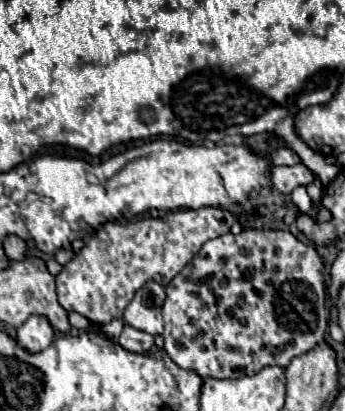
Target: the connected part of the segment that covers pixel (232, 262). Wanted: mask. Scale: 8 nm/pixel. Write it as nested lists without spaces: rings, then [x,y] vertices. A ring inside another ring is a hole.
[[[243,229],[239,235],[227,233],[207,241],[185,269],[165,287],[165,351],[183,369],[193,369],[201,377],[235,379],[253,375],[267,365],[287,367],[293,357],[315,349],[325,339],[325,277],[323,259],[313,245],[305,245],[289,231]]]

